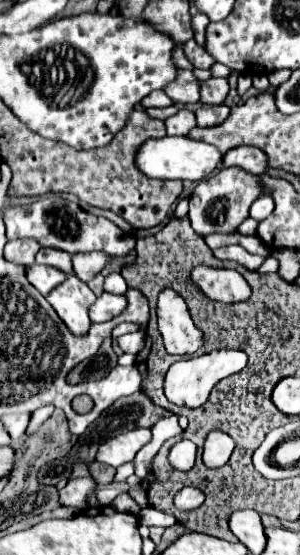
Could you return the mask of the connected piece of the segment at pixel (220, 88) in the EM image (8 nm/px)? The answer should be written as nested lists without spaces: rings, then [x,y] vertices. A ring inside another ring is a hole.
[[[214,77],[214,79],[202,81],[200,103],[204,103],[204,105],[218,105],[218,103],[224,103],[228,91],[230,91],[230,85],[228,85],[228,79],[224,79],[224,77],[220,77],[220,79]]]

